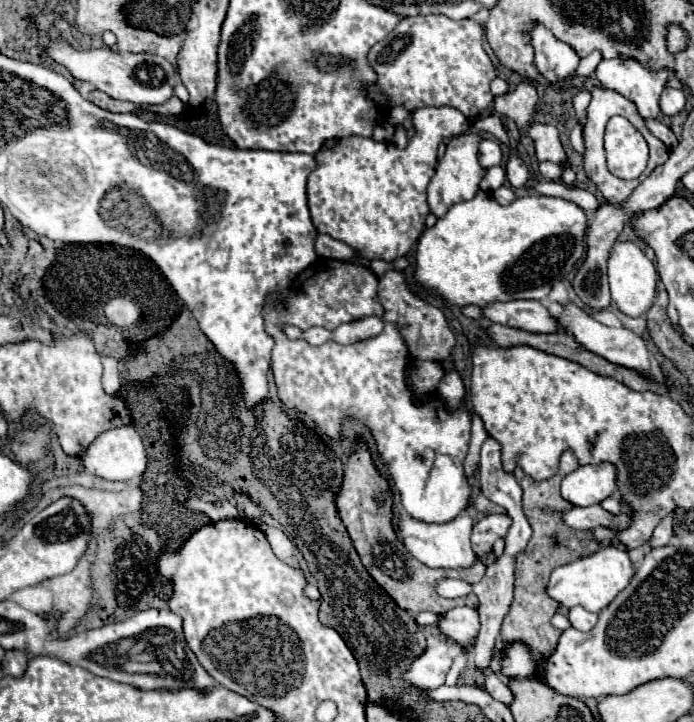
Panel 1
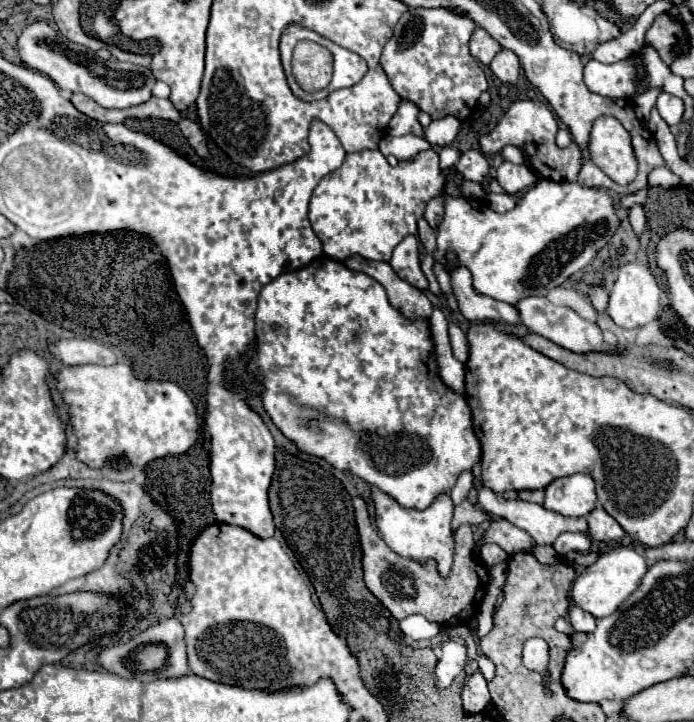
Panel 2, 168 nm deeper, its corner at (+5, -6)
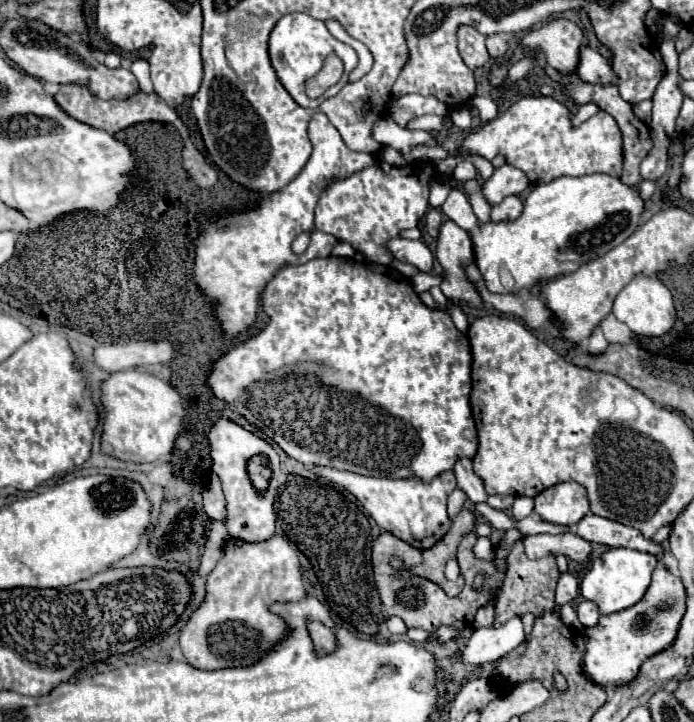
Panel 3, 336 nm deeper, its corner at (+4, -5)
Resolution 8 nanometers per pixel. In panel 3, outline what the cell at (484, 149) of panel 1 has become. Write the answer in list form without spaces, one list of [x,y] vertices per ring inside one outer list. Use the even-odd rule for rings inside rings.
[[[462,160],[462,162],[458,162],[456,168],[454,168],[454,178],[456,178],[458,182],[466,182],[466,180],[472,180],[472,178],[476,178],[476,176],[478,176],[478,170],[474,168],[474,164],[472,164],[470,160]]]

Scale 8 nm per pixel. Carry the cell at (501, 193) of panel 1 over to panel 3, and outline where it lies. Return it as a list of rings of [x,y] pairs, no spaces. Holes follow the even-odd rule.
[[[506,196],[500,204],[492,206],[492,220],[504,222],[504,220],[516,220],[522,214],[524,206],[518,196]]]

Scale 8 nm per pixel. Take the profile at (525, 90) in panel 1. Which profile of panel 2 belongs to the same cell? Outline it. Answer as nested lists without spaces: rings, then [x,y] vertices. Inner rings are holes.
[[[503,49],[501,53],[495,55],[495,59],[491,61],[489,67],[491,67],[491,71],[493,71],[501,81],[505,81],[505,83],[509,83],[509,85],[517,85],[521,65],[519,65],[519,57],[517,57],[513,51]]]

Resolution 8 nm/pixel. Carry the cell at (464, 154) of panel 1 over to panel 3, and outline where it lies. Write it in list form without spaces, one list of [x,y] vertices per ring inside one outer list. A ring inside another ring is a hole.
[[[430,208],[428,214],[426,214],[426,230],[432,238],[438,238],[438,232],[440,232],[440,226],[442,226],[442,216],[438,214],[436,208]]]

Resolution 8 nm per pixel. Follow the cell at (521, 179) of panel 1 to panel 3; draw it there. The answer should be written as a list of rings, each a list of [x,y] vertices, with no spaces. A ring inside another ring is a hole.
[[[504,164],[502,168],[496,168],[492,178],[482,184],[482,194],[490,206],[496,206],[510,194],[520,194],[528,186],[528,178],[522,170]]]

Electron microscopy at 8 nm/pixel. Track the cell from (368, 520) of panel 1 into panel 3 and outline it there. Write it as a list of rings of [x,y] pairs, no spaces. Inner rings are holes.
[[[382,534],[378,536],[378,540],[374,540],[374,550],[372,550],[372,566],[374,566],[374,580],[376,580],[376,586],[380,590],[380,598],[382,598],[382,606],[384,606],[384,612],[388,616],[398,616],[404,620],[404,624],[408,628],[422,628],[422,630],[428,630],[428,632],[436,632],[440,626],[454,626],[456,630],[464,630],[468,626],[472,626],[472,620],[478,612],[478,608],[482,608],[484,604],[488,604],[492,598],[494,598],[494,590],[498,590],[504,582],[504,572],[500,572],[494,562],[486,562],[486,560],[480,560],[476,558],[473,552],[473,545],[476,542],[476,534],[468,534],[464,536],[464,540],[461,541],[457,550],[457,562],[459,564],[460,573],[464,574],[465,584],[464,590],[450,598],[444,594],[444,590],[440,586],[436,586],[434,582],[430,580],[422,580],[420,576],[414,576],[410,572],[396,572],[388,558],[390,556],[398,556],[402,560],[406,560],[406,564],[416,564],[418,560],[422,560],[422,552],[406,542],[402,542],[400,538],[392,536],[392,534]],[[480,572],[486,572],[490,576],[490,580],[486,582],[484,590],[482,592],[476,592],[472,588],[474,584],[474,576],[480,574]]]

